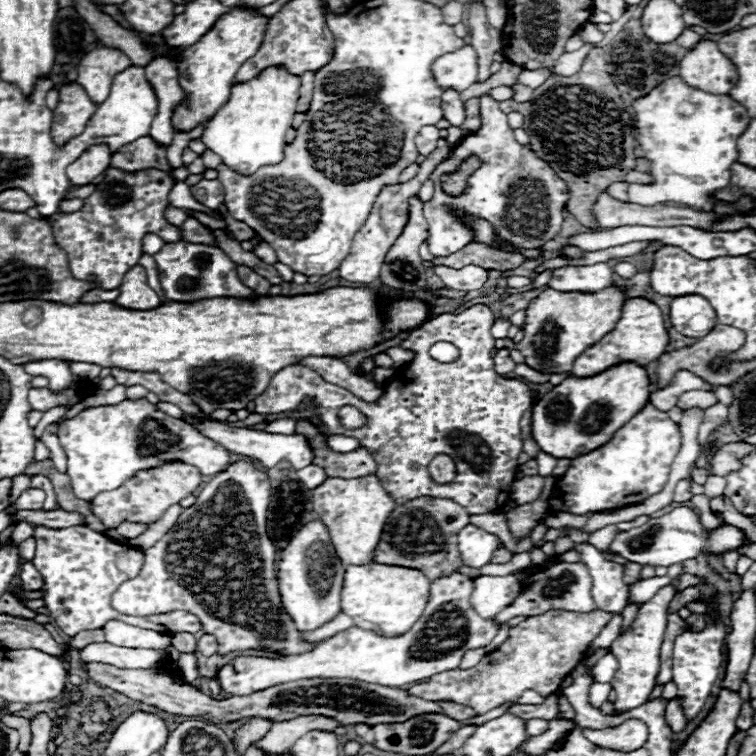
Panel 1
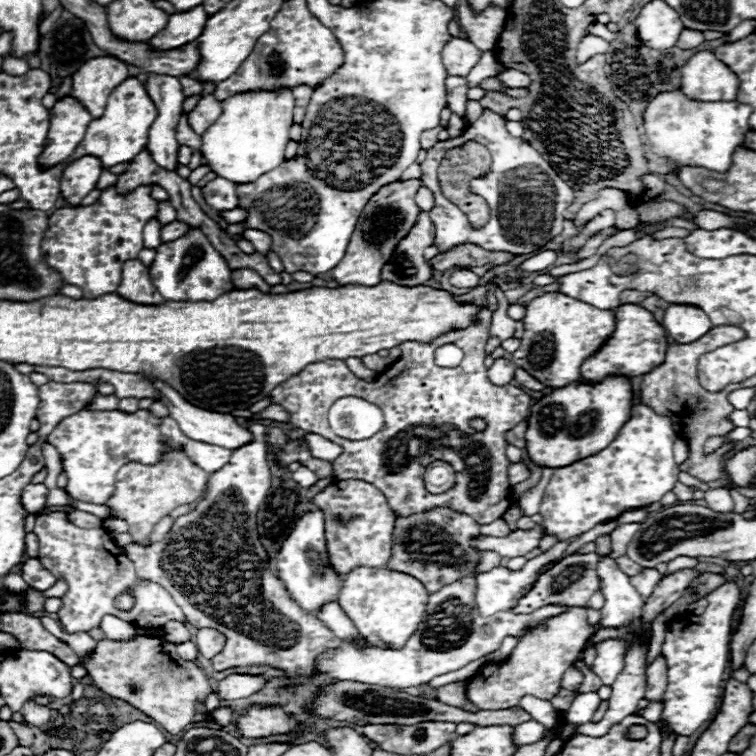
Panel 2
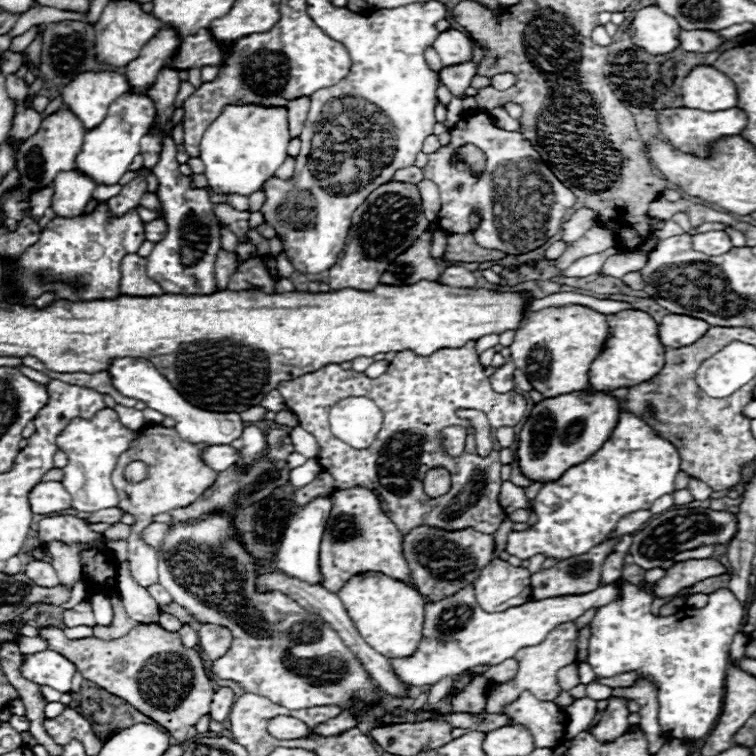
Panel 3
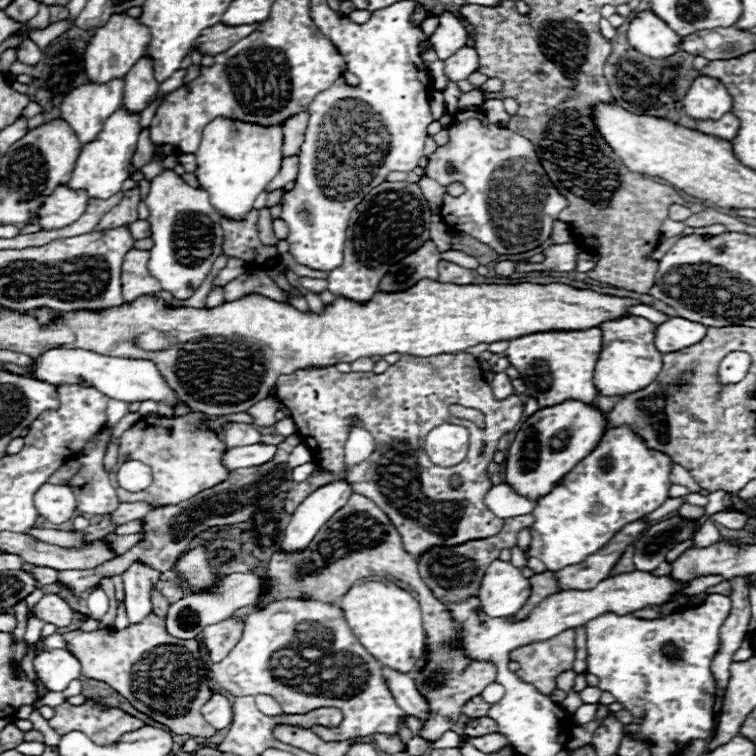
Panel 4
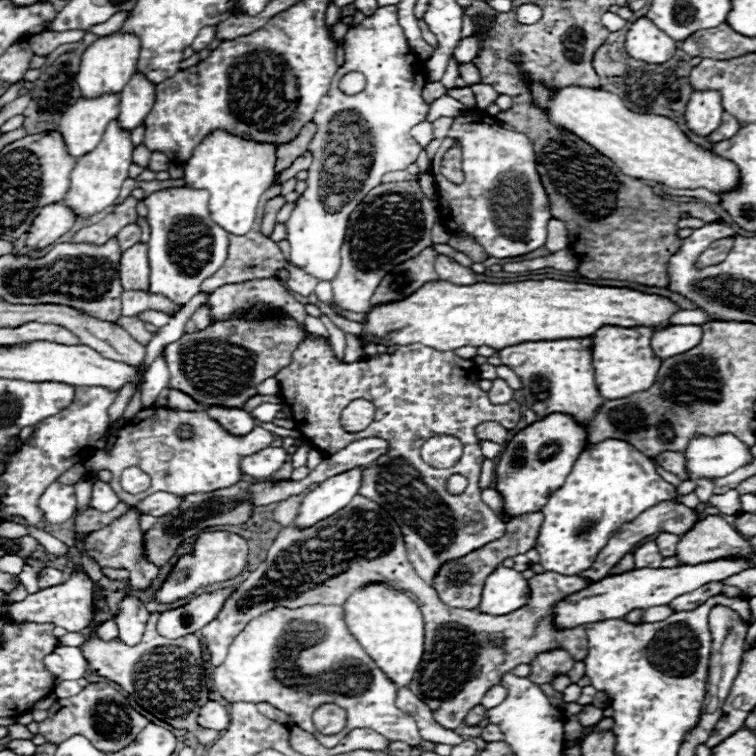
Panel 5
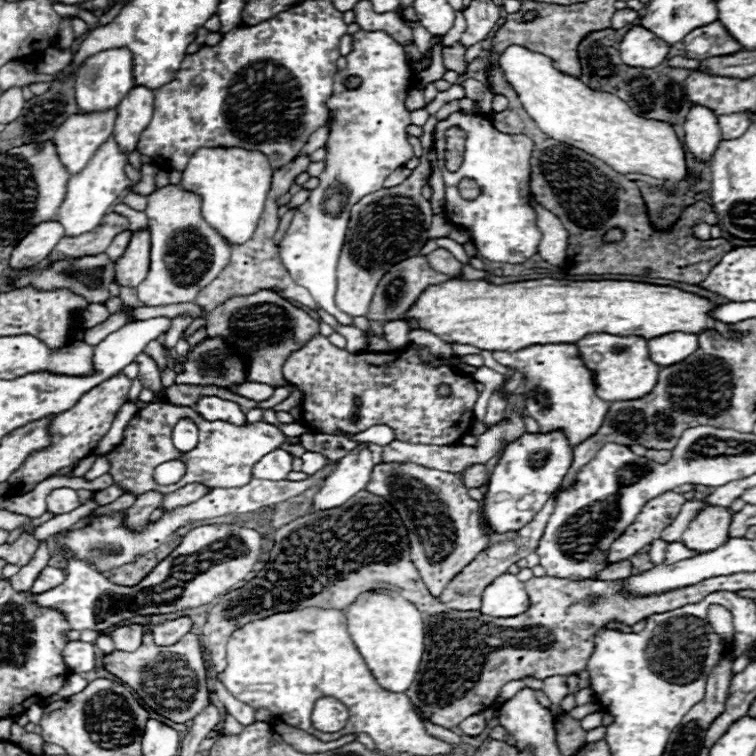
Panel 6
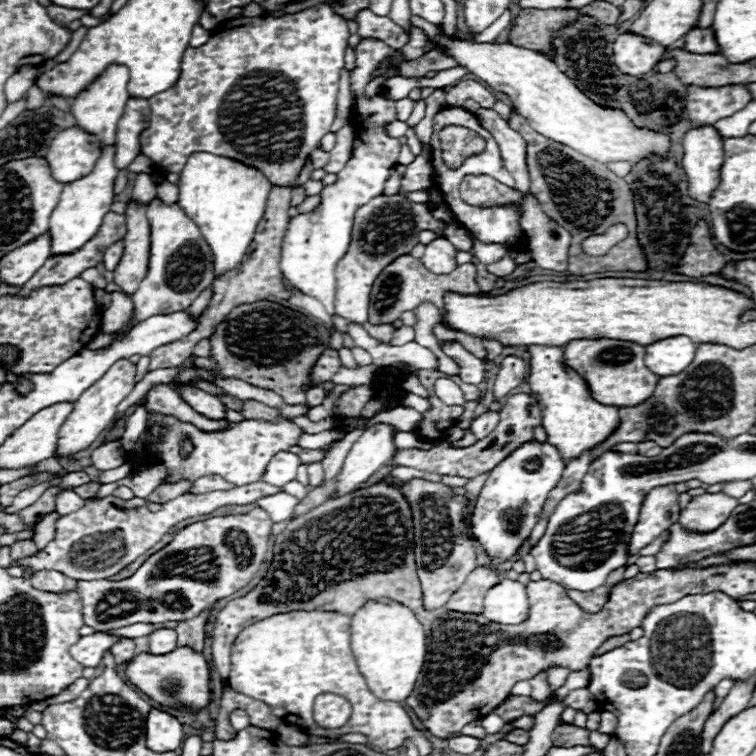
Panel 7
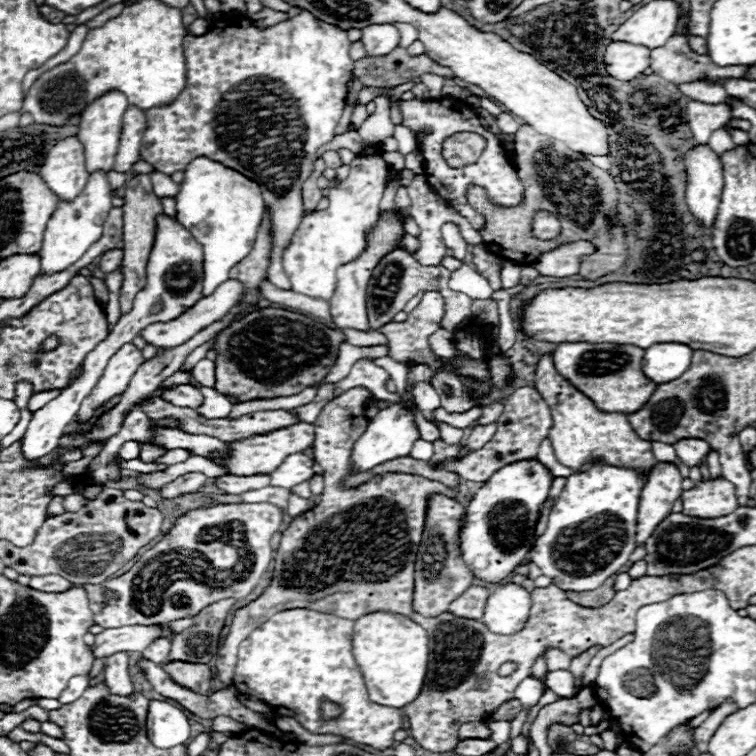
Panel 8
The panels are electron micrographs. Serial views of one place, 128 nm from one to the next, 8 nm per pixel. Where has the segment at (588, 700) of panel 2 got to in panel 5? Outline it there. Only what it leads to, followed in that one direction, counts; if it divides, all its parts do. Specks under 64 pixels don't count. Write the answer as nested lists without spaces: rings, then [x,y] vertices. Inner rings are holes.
[[[590,704],[584,706],[584,710],[578,714],[578,720],[580,720],[582,726],[594,726],[594,724],[598,724],[602,718],[604,718],[604,710],[594,708],[594,706],[590,706]]]

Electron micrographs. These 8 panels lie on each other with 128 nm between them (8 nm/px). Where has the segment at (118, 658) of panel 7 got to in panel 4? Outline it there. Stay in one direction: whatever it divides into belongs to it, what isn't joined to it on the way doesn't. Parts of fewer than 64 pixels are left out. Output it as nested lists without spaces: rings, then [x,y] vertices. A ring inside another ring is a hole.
[[[134,562],[126,572],[124,572],[124,608],[130,624],[140,624],[150,612],[150,588],[154,582],[158,582],[160,572],[142,566],[140,562]]]

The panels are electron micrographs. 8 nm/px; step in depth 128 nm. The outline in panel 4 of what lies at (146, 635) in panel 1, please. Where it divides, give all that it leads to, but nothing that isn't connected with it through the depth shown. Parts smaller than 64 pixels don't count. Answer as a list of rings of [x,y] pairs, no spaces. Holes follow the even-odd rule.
[[[96,588],[96,590],[86,598],[86,602],[88,602],[90,616],[96,618],[96,620],[100,620],[100,618],[106,614],[106,610],[108,610],[108,596],[106,596],[100,588]]]

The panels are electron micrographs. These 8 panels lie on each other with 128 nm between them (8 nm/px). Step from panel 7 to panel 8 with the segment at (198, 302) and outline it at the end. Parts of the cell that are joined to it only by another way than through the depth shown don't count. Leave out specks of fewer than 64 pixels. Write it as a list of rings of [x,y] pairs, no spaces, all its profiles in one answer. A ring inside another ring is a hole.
[[[196,158],[188,164],[176,196],[176,220],[184,224],[204,248],[204,296],[228,280],[230,268],[250,254],[262,216],[264,200],[256,182],[208,158]]]

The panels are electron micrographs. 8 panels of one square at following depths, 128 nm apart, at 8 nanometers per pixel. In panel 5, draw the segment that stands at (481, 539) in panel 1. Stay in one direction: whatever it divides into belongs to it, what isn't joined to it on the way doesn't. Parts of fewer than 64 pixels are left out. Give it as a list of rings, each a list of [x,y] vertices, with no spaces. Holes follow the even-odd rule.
[[[608,438],[602,444],[586,448],[578,456],[564,486],[552,492],[542,508],[544,522],[536,540],[540,566],[564,576],[592,568],[600,548],[608,544],[624,522],[630,522],[646,508],[668,500],[668,491],[672,499],[678,495],[675,488],[662,479],[656,472],[653,458],[650,460],[624,440]]]

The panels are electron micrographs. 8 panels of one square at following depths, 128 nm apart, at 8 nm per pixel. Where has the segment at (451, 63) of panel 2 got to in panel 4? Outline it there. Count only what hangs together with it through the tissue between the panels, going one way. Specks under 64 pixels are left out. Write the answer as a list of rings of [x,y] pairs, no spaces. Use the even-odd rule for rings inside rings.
[[[444,10],[438,16],[438,28],[430,36],[430,42],[434,44],[434,50],[436,50],[438,58],[444,62],[458,48],[462,48],[466,44],[466,36],[468,36],[468,32],[466,32],[466,26],[464,26],[462,18],[456,16],[454,12]]]

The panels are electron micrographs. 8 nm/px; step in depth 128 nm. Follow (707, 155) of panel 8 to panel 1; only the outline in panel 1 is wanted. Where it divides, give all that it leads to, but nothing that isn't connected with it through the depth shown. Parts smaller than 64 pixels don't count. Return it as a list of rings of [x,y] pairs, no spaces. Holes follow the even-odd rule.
[[[700,40],[684,60],[680,60],[680,78],[692,88],[712,94],[726,94],[738,80],[736,66],[718,50],[716,42]]]

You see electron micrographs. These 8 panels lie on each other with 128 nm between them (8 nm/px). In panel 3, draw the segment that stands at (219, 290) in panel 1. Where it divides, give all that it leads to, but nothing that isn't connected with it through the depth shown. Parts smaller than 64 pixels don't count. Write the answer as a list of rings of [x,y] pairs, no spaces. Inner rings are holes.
[[[162,68],[156,76],[156,82],[154,82],[152,90],[148,92],[148,96],[154,100],[156,110],[158,110],[158,120],[160,120],[158,130],[166,124],[166,120],[174,112],[174,110],[168,110],[168,108],[172,106],[178,88],[180,88],[180,78],[178,78],[176,68]],[[172,138],[162,142],[160,162],[154,166],[154,176],[158,178],[158,202],[162,208],[160,218],[166,220],[168,232],[156,242],[152,254],[148,256],[148,276],[156,280],[166,294],[214,294],[214,264],[220,252],[220,224],[214,214],[214,204],[204,188],[192,188],[190,176],[182,176],[176,162],[176,144]]]

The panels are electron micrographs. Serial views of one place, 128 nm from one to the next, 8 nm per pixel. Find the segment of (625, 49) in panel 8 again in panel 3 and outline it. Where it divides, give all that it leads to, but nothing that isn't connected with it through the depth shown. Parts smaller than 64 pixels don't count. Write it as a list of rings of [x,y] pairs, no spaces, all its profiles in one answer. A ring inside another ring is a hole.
[[[646,6],[632,20],[632,42],[648,54],[668,54],[680,46],[680,26],[658,6]]]

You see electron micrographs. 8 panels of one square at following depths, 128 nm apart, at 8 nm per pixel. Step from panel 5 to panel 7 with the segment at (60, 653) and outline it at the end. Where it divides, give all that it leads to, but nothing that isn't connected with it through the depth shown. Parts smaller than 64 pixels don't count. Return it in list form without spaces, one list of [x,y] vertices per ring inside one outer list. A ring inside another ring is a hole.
[[[94,632],[90,636],[82,636],[72,648],[70,654],[74,660],[78,660],[84,666],[98,666],[104,652],[112,648],[112,644],[116,644],[116,640],[120,640],[122,636],[112,636],[108,632]]]

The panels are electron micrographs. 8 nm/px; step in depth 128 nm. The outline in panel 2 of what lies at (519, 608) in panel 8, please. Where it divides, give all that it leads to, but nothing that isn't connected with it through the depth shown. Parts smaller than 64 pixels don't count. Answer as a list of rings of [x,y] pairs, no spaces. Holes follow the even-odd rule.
[[[572,540],[562,542],[562,544],[554,544],[554,548],[550,548],[546,554],[540,554],[540,556],[534,558],[534,560],[528,560],[522,570],[516,570],[516,572],[514,572],[514,570],[508,570],[508,568],[504,568],[504,566],[496,566],[496,568],[492,568],[492,570],[488,570],[488,572],[476,574],[476,582],[478,582],[478,586],[476,586],[476,608],[480,610],[480,614],[482,614],[482,616],[492,616],[492,614],[496,614],[496,612],[514,608],[516,602],[518,602],[518,598],[522,598],[522,596],[532,588],[532,584],[536,582],[536,576],[540,576],[542,572],[546,572],[548,568],[552,568],[552,566],[560,560],[562,550],[564,550],[570,542],[572,542]]]

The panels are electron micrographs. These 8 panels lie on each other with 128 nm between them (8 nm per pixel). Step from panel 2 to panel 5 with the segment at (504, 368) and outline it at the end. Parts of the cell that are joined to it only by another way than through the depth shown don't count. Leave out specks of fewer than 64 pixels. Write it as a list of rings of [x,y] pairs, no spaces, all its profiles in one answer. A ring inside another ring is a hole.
[[[496,378],[492,382],[492,388],[488,390],[488,396],[490,396],[492,404],[508,404],[512,400],[512,394],[514,394],[514,390],[500,378]]]

